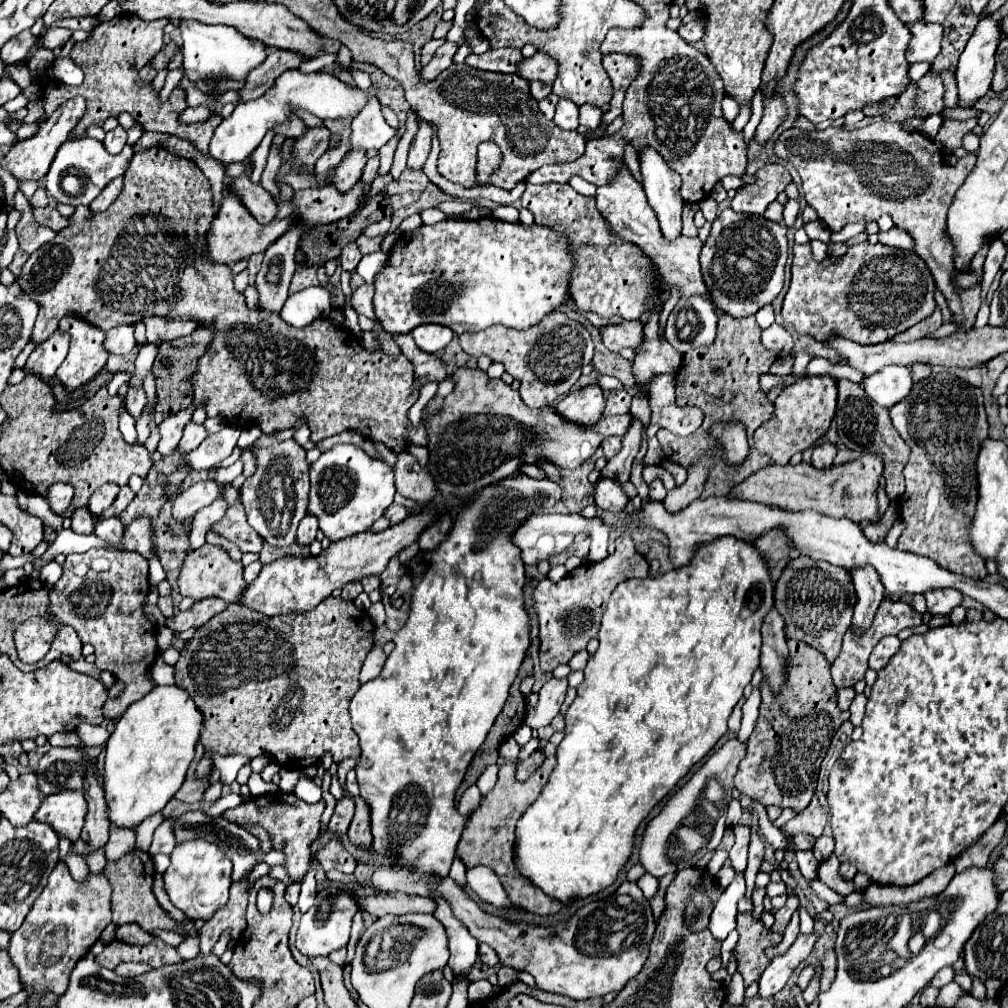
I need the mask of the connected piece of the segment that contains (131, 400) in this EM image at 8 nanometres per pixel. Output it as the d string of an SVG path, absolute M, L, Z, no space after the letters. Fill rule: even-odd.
M129 387L129 389L127 389L127 395L125 395L125 407L127 407L127 411L129 411L135 419L141 415L145 403L147 403L145 389L141 389L141 387Z

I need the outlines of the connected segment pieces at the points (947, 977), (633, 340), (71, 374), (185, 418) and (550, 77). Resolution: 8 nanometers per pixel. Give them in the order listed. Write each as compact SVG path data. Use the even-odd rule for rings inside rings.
M947 966L938 971L938 973L931 980L930 984L935 988L940 989L941 987L953 981L953 979L954 979L953 968Z
M623 321L617 325L609 325L601 331L603 337L603 345L609 351L619 351L621 347L639 347L639 343L643 341L643 333L641 333L641 323L639 321Z
M75 315L63 317L59 329L69 333L71 345L69 355L57 369L55 377L67 393L73 393L85 383L89 383L105 367L105 361L109 357L109 353L103 347L105 333Z
M190 406L185 411L179 411L175 415L169 415L161 425L159 425L159 431L161 431L161 441L159 441L159 453L161 455L171 455L177 451L177 445L179 445L179 439L181 439L181 433L183 433L183 427L189 423L191 415L193 415L194 407Z
M537 51L533 57L523 59L519 65L519 75L525 77L527 81L543 81L543 83L553 83L557 77L557 63L551 59L551 55Z

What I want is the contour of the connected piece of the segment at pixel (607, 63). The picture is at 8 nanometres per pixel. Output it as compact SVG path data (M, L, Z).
M620 53L603 55L603 67L613 81L611 109L603 115L603 123L611 125L613 119L621 115L621 103L623 103L629 83L635 77L635 67L639 67L639 59Z

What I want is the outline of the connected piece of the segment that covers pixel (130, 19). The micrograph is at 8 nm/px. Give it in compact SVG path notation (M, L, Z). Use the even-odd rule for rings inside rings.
M119 15L113 21L99 23L93 31L93 37L85 43L75 43L69 57L81 71L85 73L85 81L79 87L69 87L63 83L47 81L43 83L43 103L45 103L45 119L51 117L51 113L71 97L85 97L87 99L87 111L83 119L77 123L77 127L71 131L71 137L85 137L85 131L91 125L103 125L107 117L119 117L121 113L131 113L139 123L145 125L147 131L157 131L157 133L169 133L181 139L191 141L193 145L199 145L203 153L209 151L209 139L215 131L215 127L221 123L219 115L213 115L205 123L181 123L179 115L187 109L185 93L177 87L171 93L167 101L159 99L159 93L153 89L153 85L141 85L139 81L139 69L145 67L153 55L163 47L163 27L167 25L167 19L159 21L141 21L139 17L133 15ZM127 59L127 63L125 63ZM135 61L135 67L129 67L129 63Z

